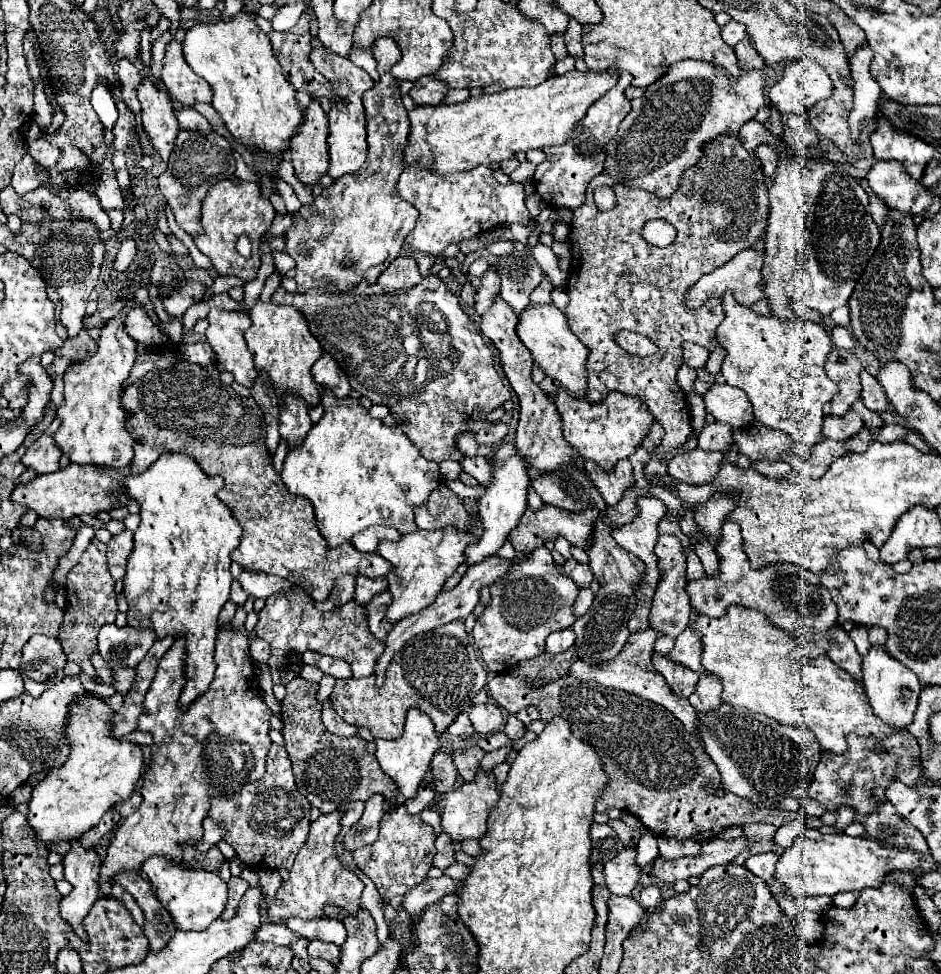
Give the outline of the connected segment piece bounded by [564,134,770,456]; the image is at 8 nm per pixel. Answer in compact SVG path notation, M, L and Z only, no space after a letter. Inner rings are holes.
M726 134L726 138L718 138L714 146L706 146L706 154L690 170L686 170L686 174L682 174L682 186L678 186L678 190L670 198L658 198L656 194L650 194L648 190L610 182L610 174L598 174L586 190L586 202L578 210L572 210L572 224L570 224L570 236L568 236L572 264L568 270L568 288L566 288L570 296L570 304L564 314L568 316L568 322L574 334L590 350L588 362L586 362L586 370L588 370L586 400L600 402L612 390L642 398L644 404L648 406L648 412L666 430L660 444L662 456L682 448L688 442L688 436L692 434L686 394L676 384L676 370L682 366L682 344L694 342L694 344L706 346L708 350L718 348L716 328L724 320L722 298L718 296L708 298L698 310L690 310L684 304L688 298L686 294L700 276L722 266L740 250L754 246L764 236L766 218L770 212L768 188L770 186L766 184L766 176L762 174L762 164L758 162L756 154L748 152L742 146L738 136ZM598 186L612 186L616 192L616 206L602 214L598 214L592 200L592 194ZM654 218L668 220L678 232L676 240L666 248L646 244L640 236L644 222L654 220ZM620 330L644 334L660 350L654 356L646 356L646 358L630 356L616 342L616 334Z

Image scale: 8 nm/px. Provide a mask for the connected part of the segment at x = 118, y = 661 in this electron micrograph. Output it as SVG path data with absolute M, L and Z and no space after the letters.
M106 624L98 632L98 652L114 668L136 668L154 644L154 630L130 630Z

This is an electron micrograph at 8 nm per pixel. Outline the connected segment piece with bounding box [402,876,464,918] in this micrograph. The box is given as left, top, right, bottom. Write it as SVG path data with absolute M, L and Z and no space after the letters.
M442 876L442 878L430 878L422 884L418 884L414 890L410 890L410 894L404 898L402 906L414 916L418 918L418 914L422 914L422 910L434 902L438 902L442 896L446 894L456 894L458 888L464 888L462 880L454 880L450 876Z

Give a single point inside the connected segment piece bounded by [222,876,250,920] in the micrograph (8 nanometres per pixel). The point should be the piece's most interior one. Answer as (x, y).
(236, 887)

